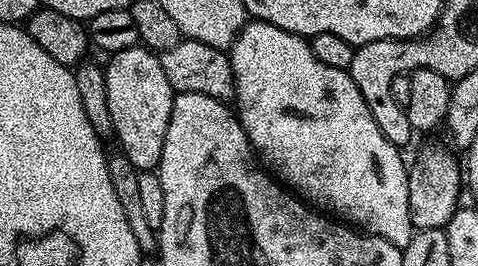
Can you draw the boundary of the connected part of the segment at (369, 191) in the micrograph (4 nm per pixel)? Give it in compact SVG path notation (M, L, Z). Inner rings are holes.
M249 19L245 23L244 29L236 35L236 40L232 43L231 49L228 52L228 60L232 64L234 86L236 87L234 111L239 116L240 124L246 130L248 141L252 143L253 149L258 153L259 159L289 189L299 193L313 209L323 210L325 213L335 217L337 221L343 222L357 230L363 230L367 235L382 238L386 242L393 244L396 248L401 250L405 248L411 242L414 235L412 219L410 218L410 202L408 201L408 168L406 167L406 160L404 164L403 158L400 157L401 149L389 142L386 134L382 134L382 130L378 130L378 122L374 122L374 114L370 114L370 110L366 106L366 102L362 98L358 86L354 86L354 78L351 74L343 68L326 66L326 62L318 62L318 58L314 58L314 50L311 43L305 37L295 36L286 30L278 30L278 26L270 26L270 22L262 22L261 20L254 19Z

